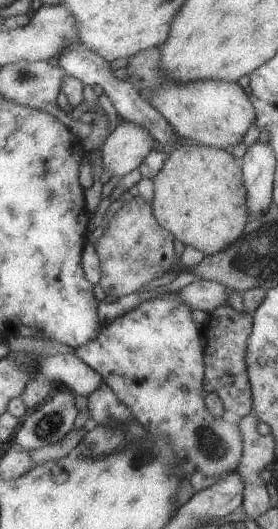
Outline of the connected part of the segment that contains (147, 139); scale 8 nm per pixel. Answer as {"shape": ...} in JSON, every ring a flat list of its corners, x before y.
{"shape":[[128,119,107,135,99,150,101,166,111,172,111,177,134,170,150,150,158,148,148,130]]}

